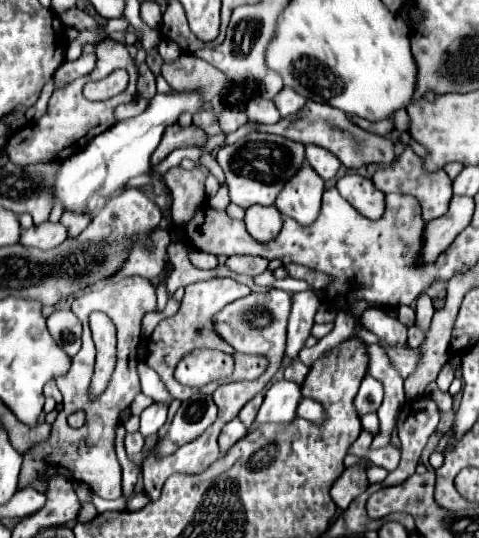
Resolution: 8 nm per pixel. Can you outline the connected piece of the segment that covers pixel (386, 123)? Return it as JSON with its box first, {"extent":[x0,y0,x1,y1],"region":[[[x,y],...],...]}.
{"extent":[351,116,395,136],"region":[[[351,116],[351,120],[353,120],[357,126],[361,126],[363,130],[375,132],[375,134],[379,134],[379,136],[385,136],[385,134],[389,134],[389,132],[395,128],[393,118],[385,118],[385,120],[379,120],[379,122],[369,122],[369,120],[363,120],[363,118],[359,118],[359,116]]]}

